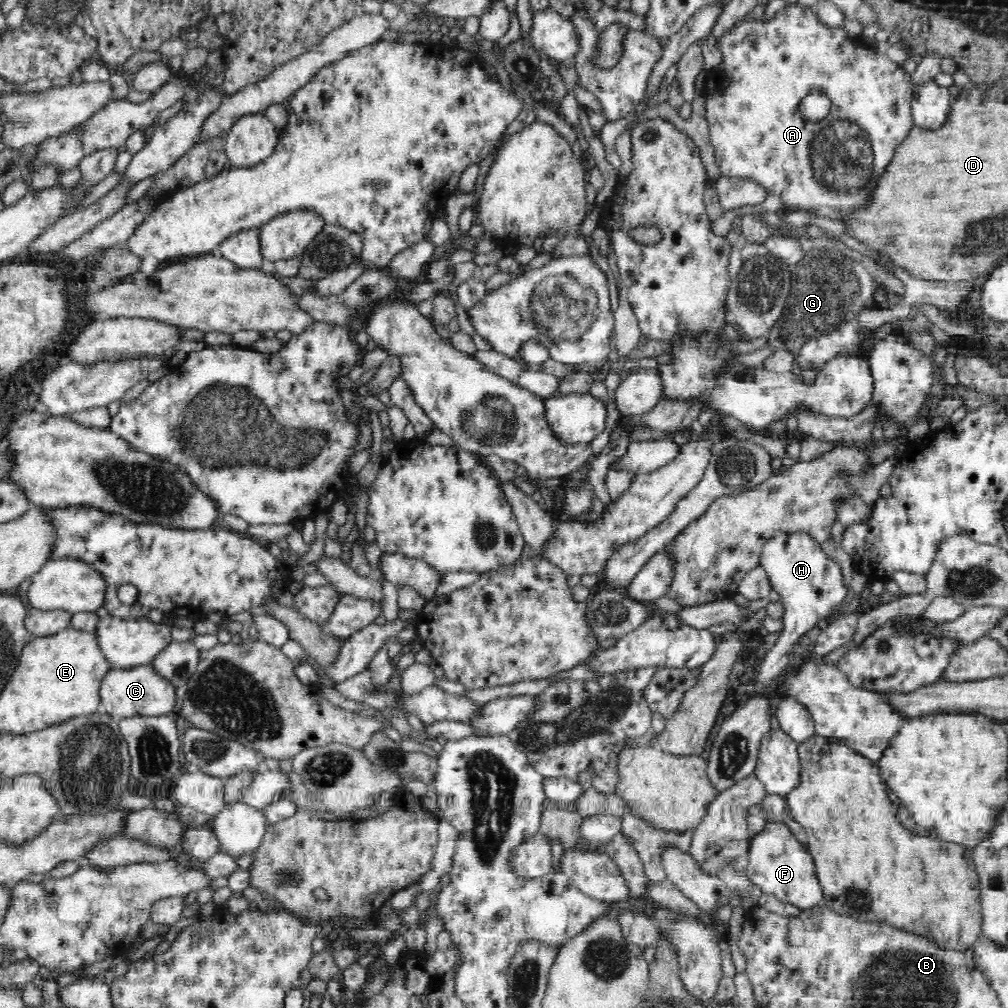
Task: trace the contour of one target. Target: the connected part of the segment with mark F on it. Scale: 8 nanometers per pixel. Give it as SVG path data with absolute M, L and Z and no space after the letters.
M768 822L762 832L751 838L747 854L746 876L756 891L774 895L778 904L786 902L801 911L823 905L822 885L816 876L812 853L785 823Z

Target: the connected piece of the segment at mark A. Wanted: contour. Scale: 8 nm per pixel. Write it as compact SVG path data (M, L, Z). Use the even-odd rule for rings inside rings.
M788 4L778 16L770 22L763 22L761 18L745 18L734 24L728 34L720 36L717 44L722 49L722 64L717 68L707 70L704 90L706 119L709 124L711 145L715 148L715 161L721 175L730 178L745 178L762 185L768 193L778 196L786 208L812 212L829 219L840 219L848 213L860 211L870 204L870 194L876 190L880 176L886 172L886 166L892 162L896 148L913 128L911 115L911 100L914 96L911 74L904 71L902 64L892 62L870 45L862 41L856 46L858 39L851 38L843 27L829 27L818 19L815 8L806 8L801 4ZM809 94L826 95L831 102L830 112L819 121L810 121L799 112L799 104Z

